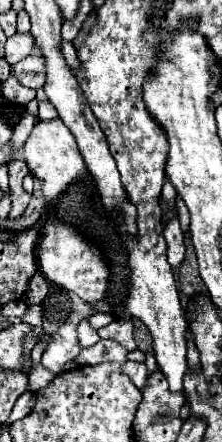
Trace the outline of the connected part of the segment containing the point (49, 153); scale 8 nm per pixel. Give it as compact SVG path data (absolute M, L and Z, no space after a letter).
M55 117L51 121L39 121L33 127L24 145L23 153L25 153L25 163L29 167L29 173L41 181L41 191L47 201L53 201L75 179L79 179L85 173L85 163L83 163L83 157L77 149L75 137L59 117Z

